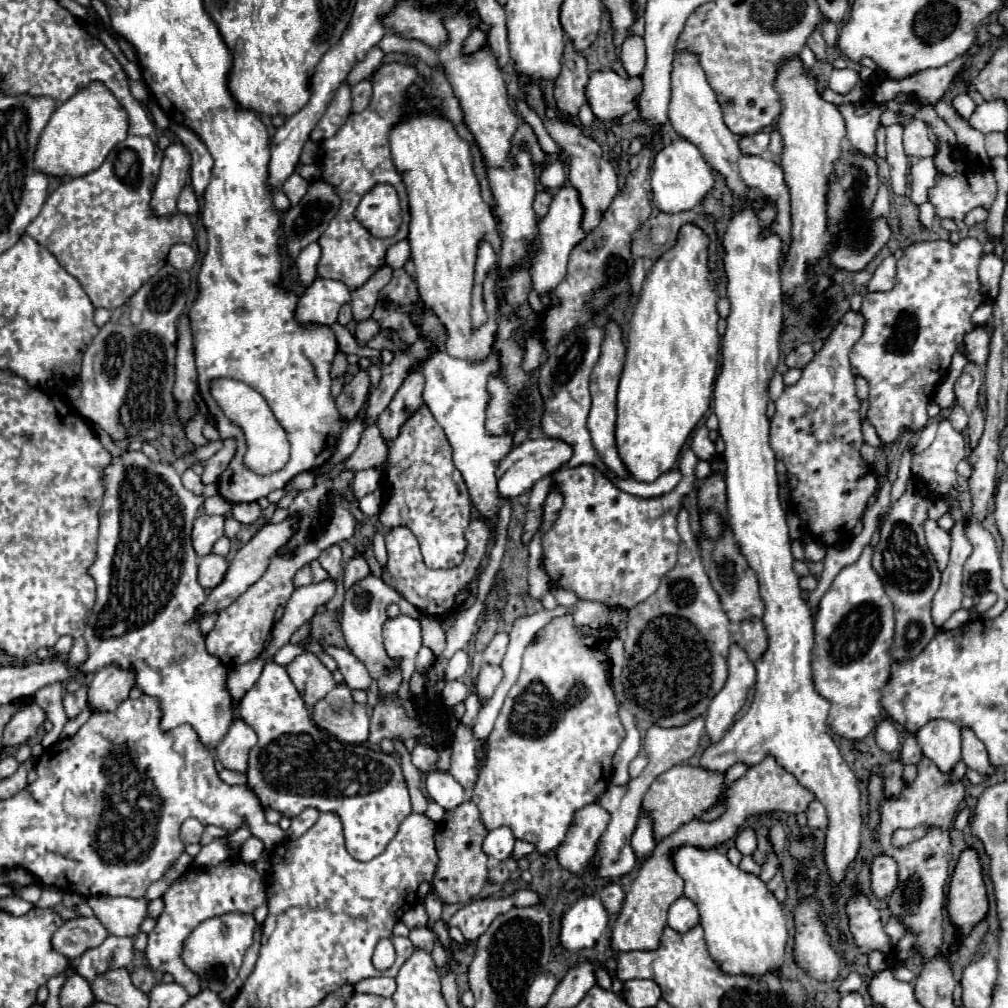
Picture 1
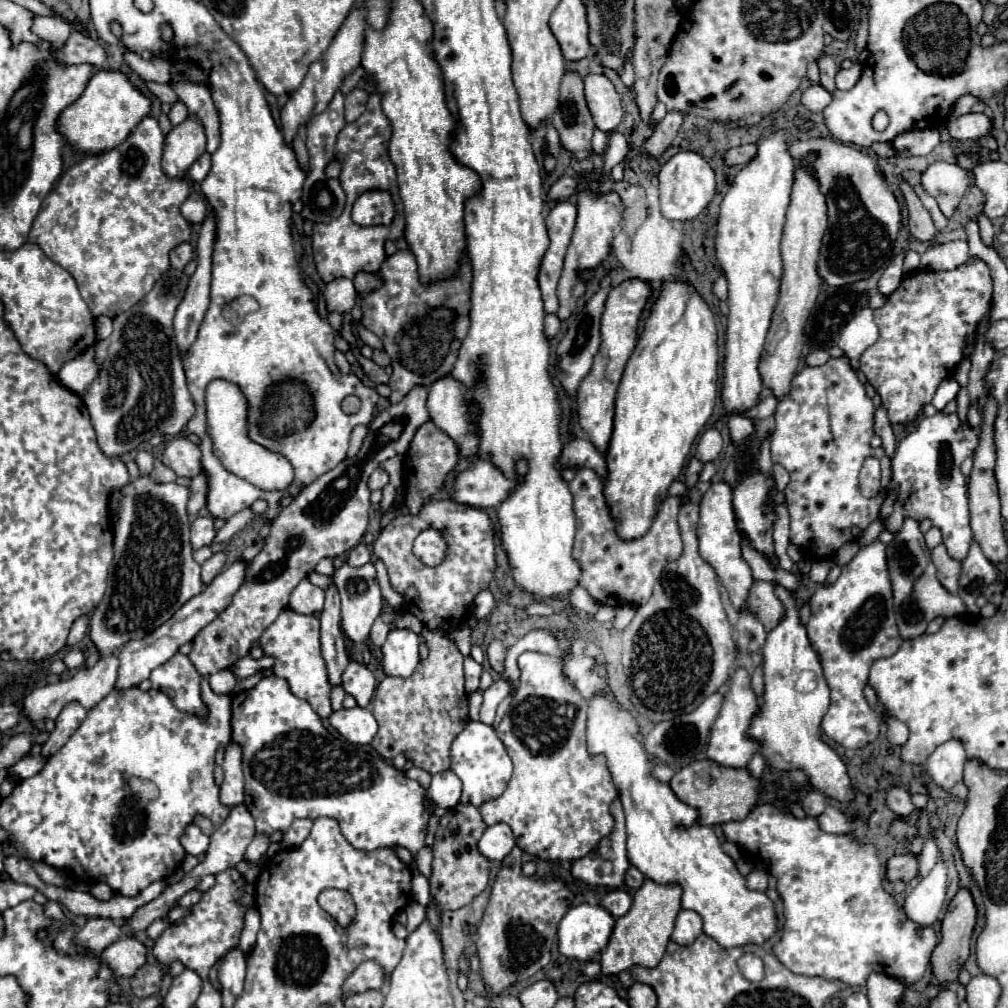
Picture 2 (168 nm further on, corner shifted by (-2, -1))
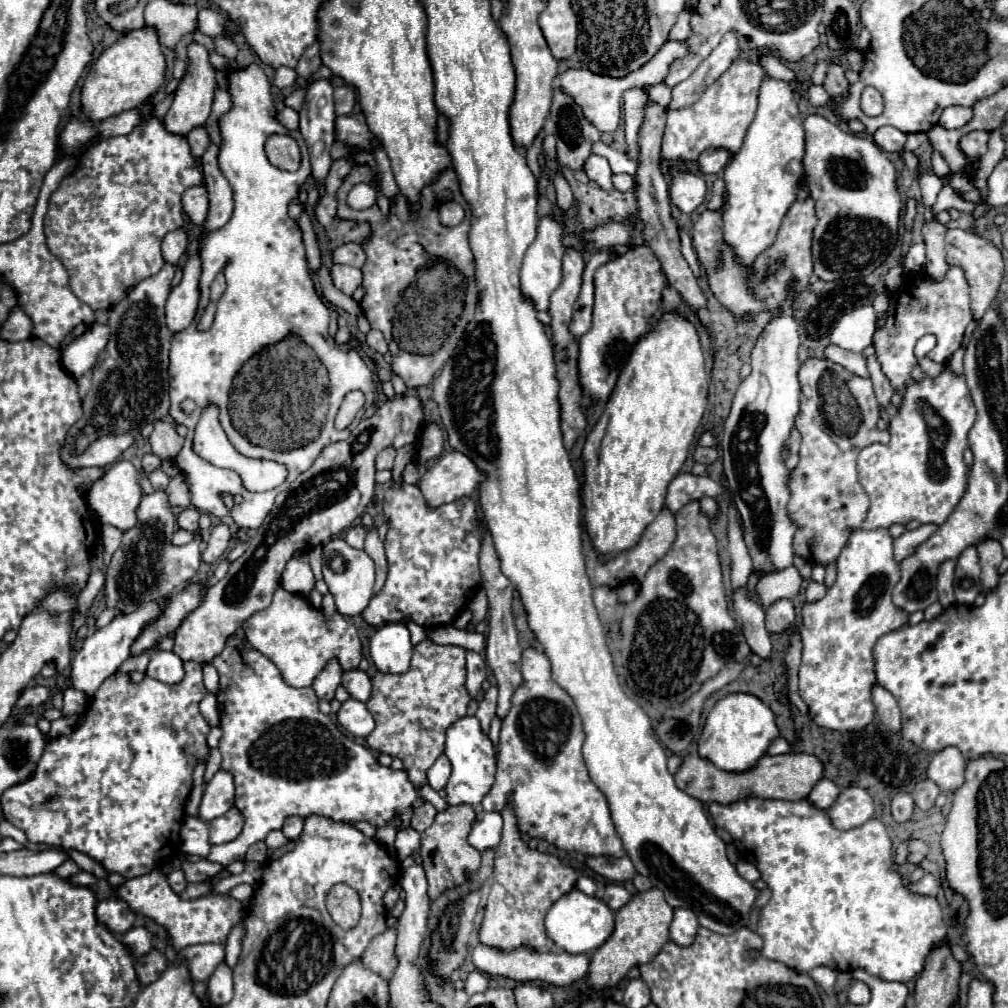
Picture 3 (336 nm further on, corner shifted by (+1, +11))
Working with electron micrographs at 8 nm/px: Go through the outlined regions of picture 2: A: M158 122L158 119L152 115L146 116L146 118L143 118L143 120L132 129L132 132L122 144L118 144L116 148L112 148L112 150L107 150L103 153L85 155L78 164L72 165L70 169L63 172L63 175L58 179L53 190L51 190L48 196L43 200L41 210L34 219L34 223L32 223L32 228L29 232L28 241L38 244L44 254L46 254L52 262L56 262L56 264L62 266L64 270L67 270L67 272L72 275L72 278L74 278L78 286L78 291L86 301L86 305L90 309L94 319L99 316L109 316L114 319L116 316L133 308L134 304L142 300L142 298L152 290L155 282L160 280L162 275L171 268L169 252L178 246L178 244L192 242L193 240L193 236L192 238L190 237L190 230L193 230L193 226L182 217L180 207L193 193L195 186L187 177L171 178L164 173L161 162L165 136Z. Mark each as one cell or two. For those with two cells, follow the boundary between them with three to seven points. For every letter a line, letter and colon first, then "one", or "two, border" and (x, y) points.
A: one

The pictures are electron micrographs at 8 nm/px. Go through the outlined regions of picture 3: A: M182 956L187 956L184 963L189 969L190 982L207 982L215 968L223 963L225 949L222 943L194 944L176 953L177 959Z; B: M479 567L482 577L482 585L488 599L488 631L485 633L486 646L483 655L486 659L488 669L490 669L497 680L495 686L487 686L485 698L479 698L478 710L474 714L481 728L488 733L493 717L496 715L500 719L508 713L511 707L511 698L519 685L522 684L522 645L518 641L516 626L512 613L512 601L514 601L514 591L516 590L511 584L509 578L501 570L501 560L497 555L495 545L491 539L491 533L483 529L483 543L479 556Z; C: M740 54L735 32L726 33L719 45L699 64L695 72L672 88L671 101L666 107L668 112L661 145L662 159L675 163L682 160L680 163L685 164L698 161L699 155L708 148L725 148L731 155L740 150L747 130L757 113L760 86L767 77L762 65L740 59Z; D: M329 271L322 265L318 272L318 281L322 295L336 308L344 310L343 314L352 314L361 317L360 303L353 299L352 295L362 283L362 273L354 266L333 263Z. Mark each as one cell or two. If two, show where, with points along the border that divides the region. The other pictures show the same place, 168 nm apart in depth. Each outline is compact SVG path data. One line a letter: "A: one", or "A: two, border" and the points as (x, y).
A: one
B: two, border (496, 684), (497, 699), (496, 714)
C: two, border (739, 59), (736, 59), (689, 107), (671, 108), (668, 110)
D: two, border (330, 271), (329, 277), (332, 284), (351, 296)

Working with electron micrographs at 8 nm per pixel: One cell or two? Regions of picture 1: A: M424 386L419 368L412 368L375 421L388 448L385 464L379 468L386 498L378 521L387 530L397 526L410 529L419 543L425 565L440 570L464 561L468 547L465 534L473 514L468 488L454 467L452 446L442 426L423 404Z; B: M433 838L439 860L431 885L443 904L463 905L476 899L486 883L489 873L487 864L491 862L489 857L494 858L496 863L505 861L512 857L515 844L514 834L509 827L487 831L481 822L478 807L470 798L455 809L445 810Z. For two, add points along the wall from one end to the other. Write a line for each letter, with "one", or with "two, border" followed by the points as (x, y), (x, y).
A: two, border (422, 403), (399, 427), (398, 433), (387, 441)
B: two, border (488, 831), (481, 846), (489, 856)

